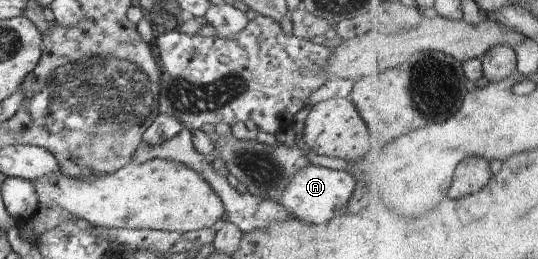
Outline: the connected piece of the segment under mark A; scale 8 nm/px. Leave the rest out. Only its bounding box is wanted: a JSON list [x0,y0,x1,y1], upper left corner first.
[281,165,358,224]

